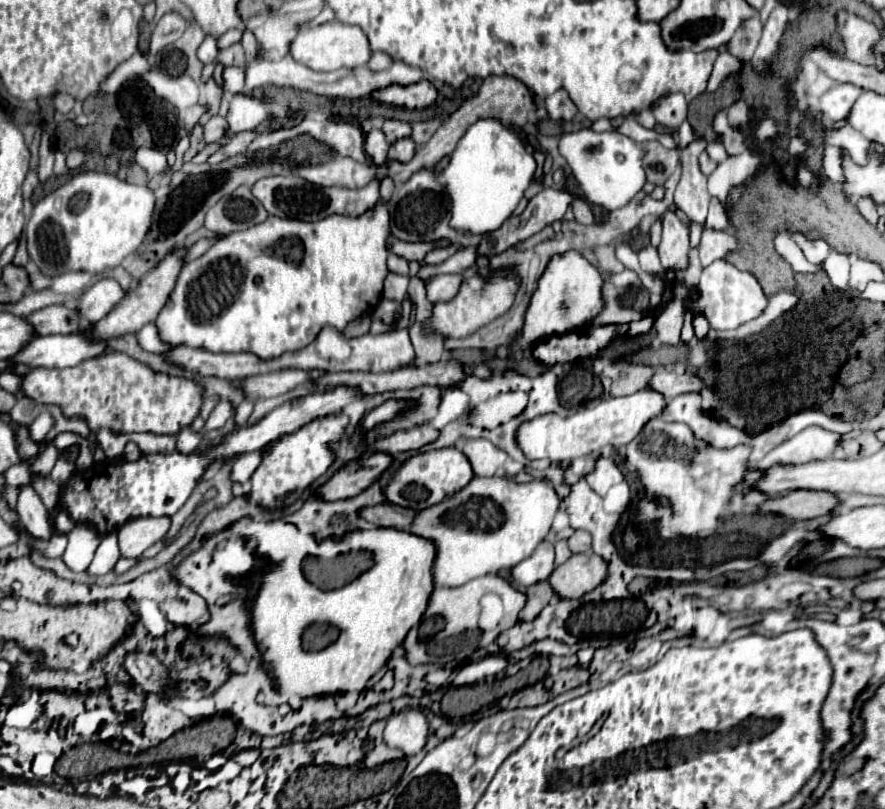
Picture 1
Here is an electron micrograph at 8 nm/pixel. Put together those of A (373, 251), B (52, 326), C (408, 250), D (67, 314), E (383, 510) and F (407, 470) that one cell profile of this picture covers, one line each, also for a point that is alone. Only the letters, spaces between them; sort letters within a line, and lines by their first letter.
A
B D
C
E
F

